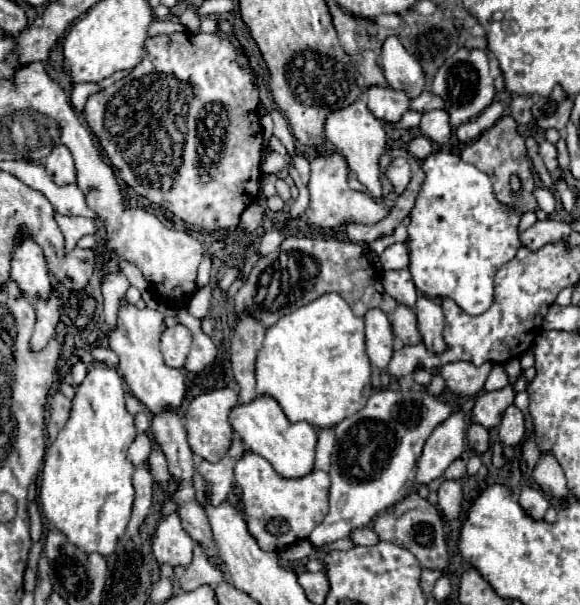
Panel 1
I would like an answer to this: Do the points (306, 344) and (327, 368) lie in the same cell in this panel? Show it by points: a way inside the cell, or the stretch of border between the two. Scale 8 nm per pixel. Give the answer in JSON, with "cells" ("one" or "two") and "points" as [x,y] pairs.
{"cells":"one","points":[[315,357]]}

